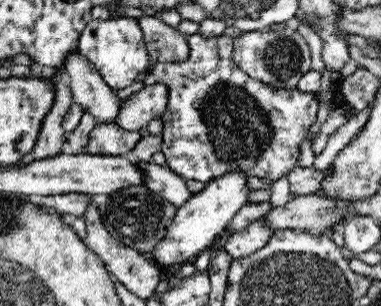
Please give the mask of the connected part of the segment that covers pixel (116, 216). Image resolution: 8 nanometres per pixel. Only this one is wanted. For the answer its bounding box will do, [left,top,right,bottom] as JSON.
[92,185,178,255]

